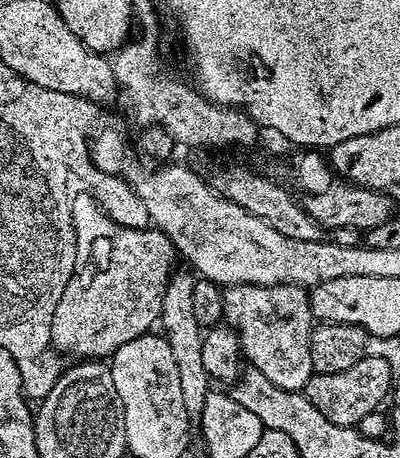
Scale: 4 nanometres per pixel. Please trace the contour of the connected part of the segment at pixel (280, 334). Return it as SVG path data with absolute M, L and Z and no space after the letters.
M230 286L224 290L223 321L235 330L240 340L240 352L247 365L262 372L270 384L278 384L283 390L303 391L313 376L310 360L310 340L314 329L310 294L302 286L273 286L271 288L241 288Z

